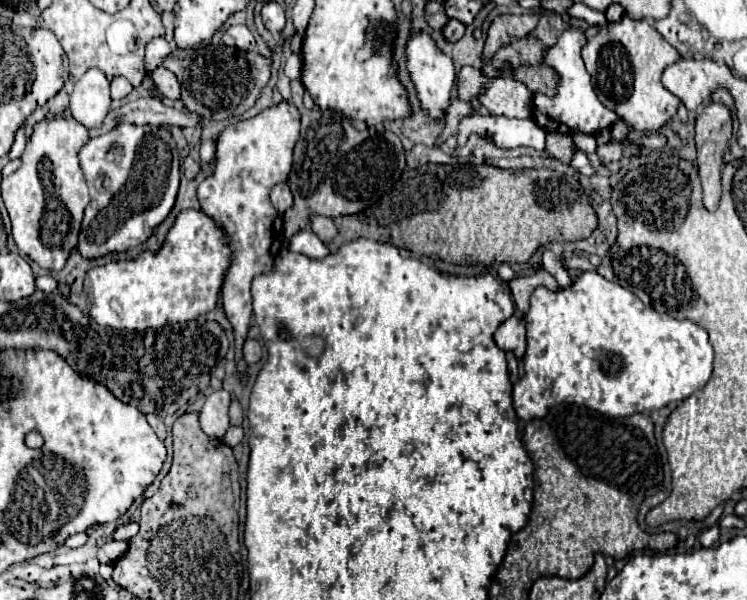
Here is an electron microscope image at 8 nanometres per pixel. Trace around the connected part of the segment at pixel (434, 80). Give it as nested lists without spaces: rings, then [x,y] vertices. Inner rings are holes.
[[[425,32],[413,36],[407,42],[407,68],[411,74],[411,80],[417,88],[417,96],[421,100],[421,106],[427,114],[431,114],[433,118],[441,118],[447,104],[449,104],[449,92],[451,86],[455,84],[455,72],[453,72],[453,62],[451,58],[447,58],[443,52],[437,50],[435,42],[431,36],[427,36]]]

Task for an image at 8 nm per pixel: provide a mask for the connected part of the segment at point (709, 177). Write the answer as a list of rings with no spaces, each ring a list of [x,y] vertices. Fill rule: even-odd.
[[[711,102],[703,114],[695,120],[695,142],[697,142],[697,166],[699,178],[703,184],[703,204],[707,210],[715,210],[721,200],[721,170],[723,170],[723,152],[731,138],[731,112],[725,104]]]

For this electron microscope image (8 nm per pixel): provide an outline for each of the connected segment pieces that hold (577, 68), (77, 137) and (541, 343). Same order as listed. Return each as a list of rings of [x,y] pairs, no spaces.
[[[567,28],[567,30],[559,36],[557,44],[547,50],[543,62],[549,64],[549,66],[553,66],[553,68],[559,72],[561,84],[559,84],[559,88],[557,88],[557,96],[555,96],[555,98],[547,98],[547,96],[543,96],[543,94],[535,94],[535,96],[533,96],[533,114],[535,114],[535,120],[537,120],[537,122],[541,122],[539,114],[543,112],[543,114],[547,114],[553,122],[565,126],[567,132],[595,134],[595,132],[603,130],[605,126],[609,128],[609,126],[617,120],[615,112],[611,112],[609,108],[605,108],[605,106],[599,102],[599,98],[597,98],[593,86],[591,86],[591,76],[589,76],[589,72],[585,70],[585,64],[583,64],[583,58],[581,58],[581,48],[585,46],[585,42],[587,42],[587,40],[585,40],[585,34],[583,34],[581,30],[577,30],[577,28]]]
[[[53,116],[39,122],[21,156],[23,164],[19,166],[17,172],[3,178],[3,184],[1,184],[3,202],[13,224],[13,240],[19,252],[27,254],[33,262],[37,262],[43,270],[49,270],[49,272],[59,272],[65,266],[71,250],[77,248],[77,236],[81,230],[83,210],[89,204],[89,188],[85,184],[85,176],[81,172],[77,154],[87,140],[89,140],[87,128],[75,122],[73,118]]]
[[[583,272],[577,282],[557,292],[545,286],[535,288],[531,308],[525,314],[527,348],[523,356],[525,378],[513,388],[513,406],[519,418],[543,418],[547,406],[561,402],[579,404],[611,418],[635,412],[653,412],[671,402],[685,400],[703,388],[713,372],[713,348],[707,332],[691,320],[677,320],[645,306],[627,288],[605,280],[599,272]]]

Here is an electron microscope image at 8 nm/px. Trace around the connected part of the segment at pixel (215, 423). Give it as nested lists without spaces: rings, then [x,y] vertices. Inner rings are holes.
[[[217,390],[211,392],[199,410],[199,422],[201,430],[211,436],[211,438],[223,438],[227,428],[229,428],[229,392],[227,390]]]

